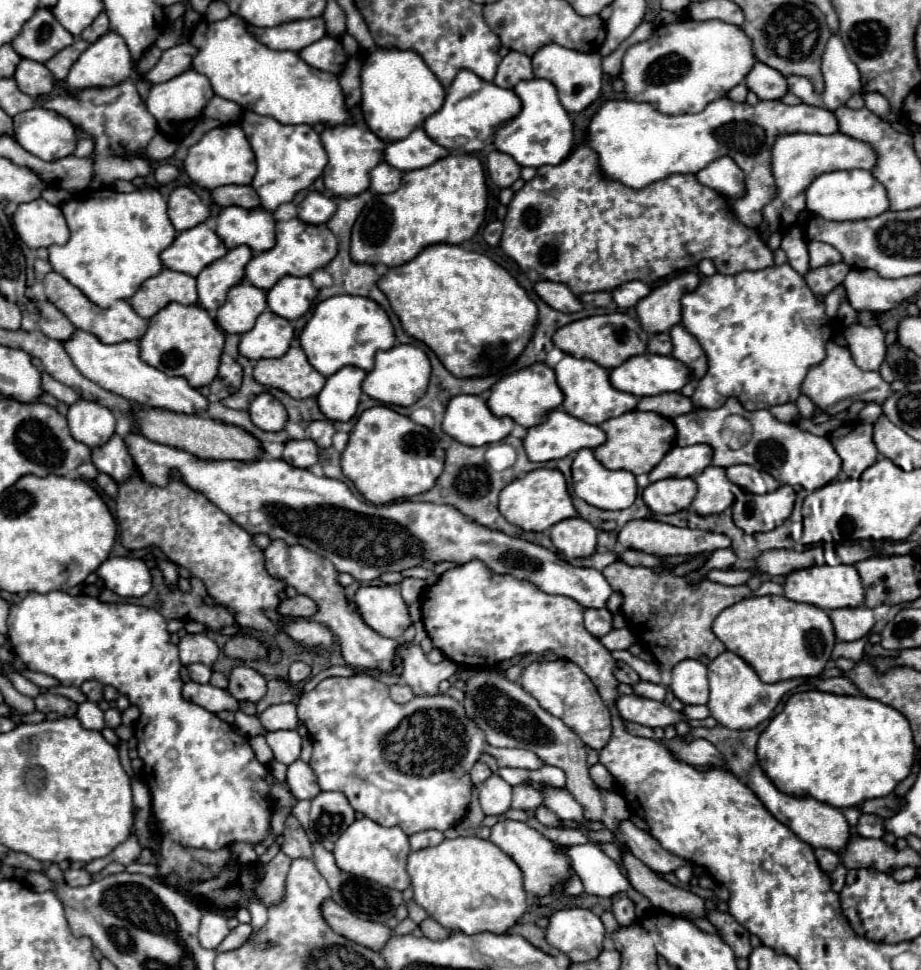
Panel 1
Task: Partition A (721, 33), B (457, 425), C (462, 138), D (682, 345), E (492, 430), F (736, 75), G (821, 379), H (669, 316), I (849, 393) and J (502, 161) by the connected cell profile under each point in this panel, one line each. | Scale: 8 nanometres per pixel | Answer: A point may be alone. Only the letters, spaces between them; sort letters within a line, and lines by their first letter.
A F
B E
C
D
G I
H
J

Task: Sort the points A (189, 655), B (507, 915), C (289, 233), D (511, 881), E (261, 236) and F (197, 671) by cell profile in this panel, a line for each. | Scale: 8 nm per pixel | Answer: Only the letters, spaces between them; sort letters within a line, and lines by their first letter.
A
B D
C
E
F

